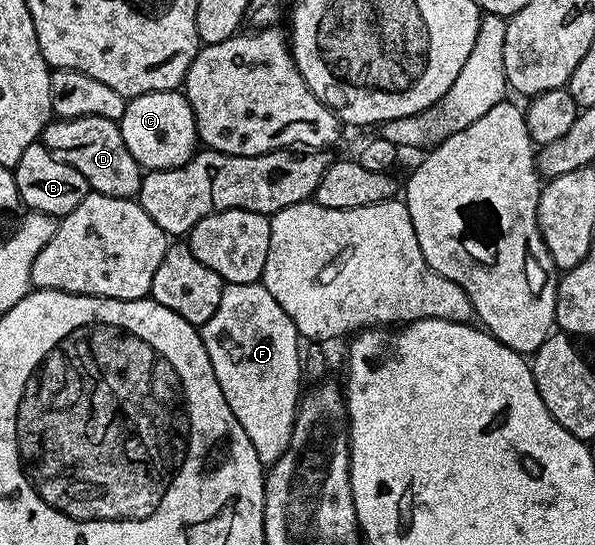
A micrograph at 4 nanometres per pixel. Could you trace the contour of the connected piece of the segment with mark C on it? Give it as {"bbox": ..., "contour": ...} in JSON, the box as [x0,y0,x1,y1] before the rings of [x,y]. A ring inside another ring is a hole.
{"bbox":[118,90,198,171],"contour":[[[183,90],[155,91],[129,99],[118,122],[122,141],[126,141],[126,149],[130,149],[141,168],[148,171],[174,169],[186,165],[198,150],[194,113]]]}

